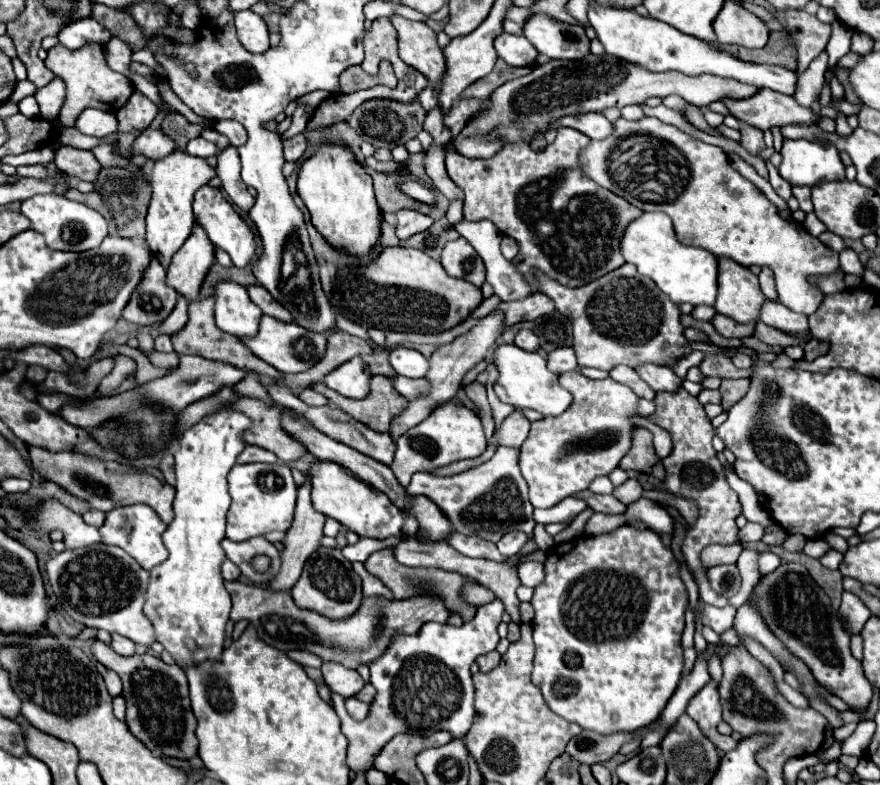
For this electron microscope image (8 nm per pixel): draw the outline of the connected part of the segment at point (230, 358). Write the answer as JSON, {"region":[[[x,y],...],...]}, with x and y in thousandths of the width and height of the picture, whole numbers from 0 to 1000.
{"region":[[[234,377],[234,380],[227,380],[227,382],[216,382],[216,387],[214,387],[214,413],[209,413],[209,418],[205,423],[200,423],[200,428],[193,428],[195,438],[198,438],[198,446],[205,448],[205,451],[223,451],[223,454],[239,456],[239,459],[250,459],[250,461],[257,461],[257,464],[264,464],[264,466],[277,469],[277,471],[291,471],[293,476],[309,479],[309,482],[318,479],[318,474],[314,469],[309,469],[307,464],[295,459],[268,428],[257,425],[250,418],[245,418],[245,413],[243,413],[243,387],[245,387],[243,377]]]}

